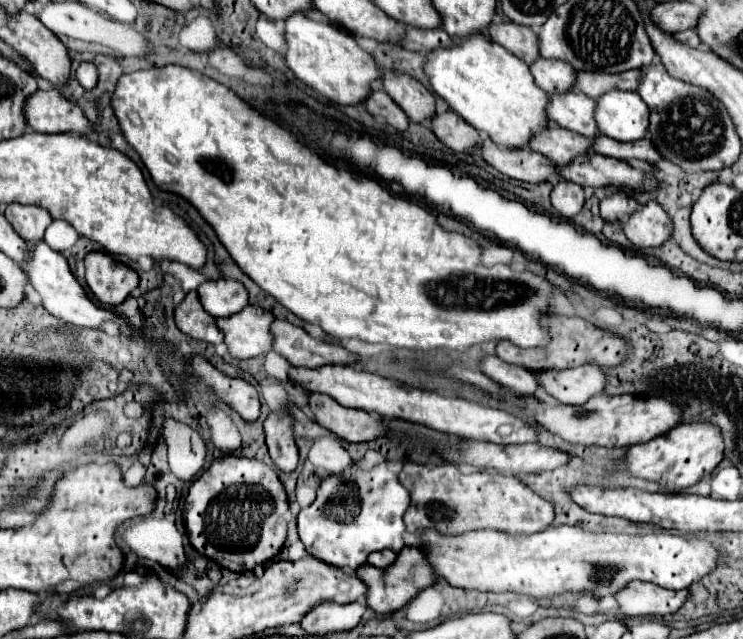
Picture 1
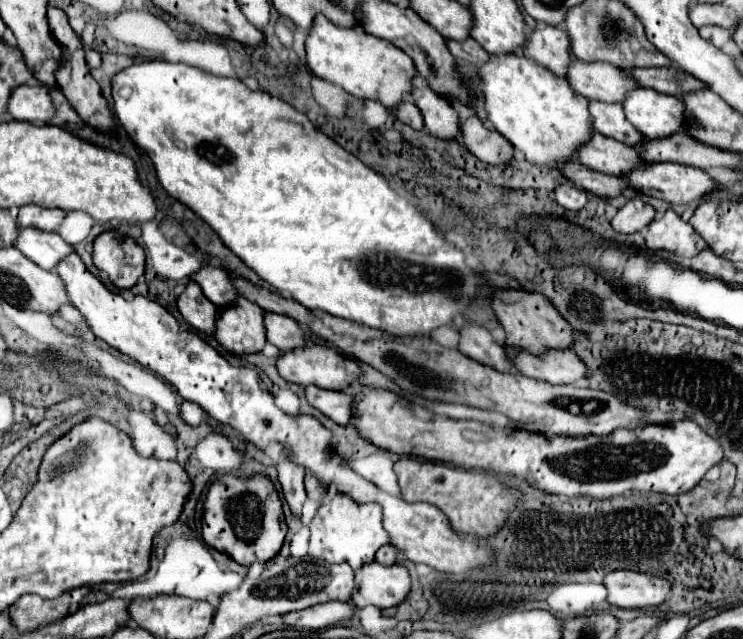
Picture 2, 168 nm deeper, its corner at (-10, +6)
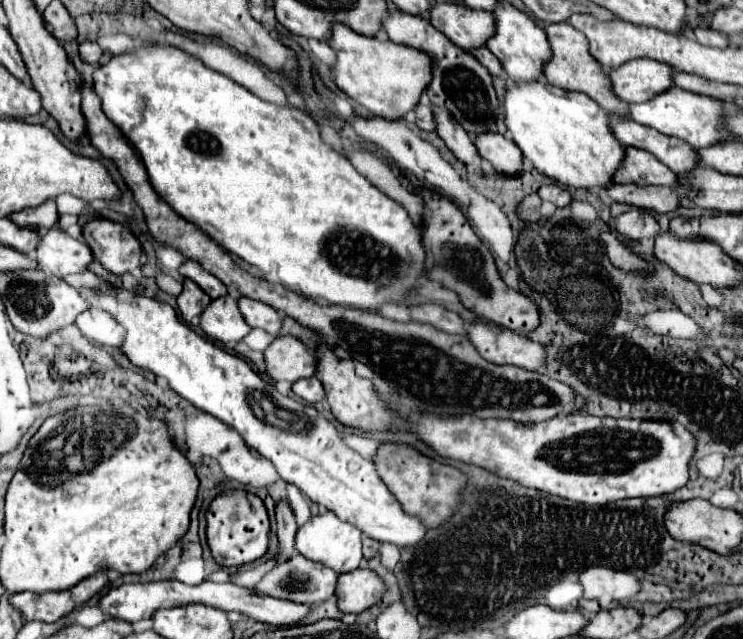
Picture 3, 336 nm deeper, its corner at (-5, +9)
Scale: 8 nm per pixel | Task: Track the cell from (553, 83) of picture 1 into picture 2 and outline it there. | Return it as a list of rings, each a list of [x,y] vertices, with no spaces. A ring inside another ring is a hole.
[[[574,59],[568,67],[566,77],[574,91],[582,93],[588,99],[600,99],[606,103],[622,103],[624,95],[638,87],[630,71],[600,61],[586,63]]]

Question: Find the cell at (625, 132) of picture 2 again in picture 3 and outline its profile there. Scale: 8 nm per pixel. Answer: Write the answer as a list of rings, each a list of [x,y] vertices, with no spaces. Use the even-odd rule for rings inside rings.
[[[609,114],[609,128],[621,144],[651,152],[659,162],[663,162],[673,172],[681,174],[699,166],[695,164],[695,156],[691,156],[691,146],[687,146],[683,140],[655,132],[647,126],[633,122],[627,116]]]

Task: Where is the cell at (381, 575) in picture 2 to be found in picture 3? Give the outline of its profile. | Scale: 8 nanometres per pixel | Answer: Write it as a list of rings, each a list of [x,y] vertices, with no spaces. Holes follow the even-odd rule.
[[[357,568],[349,574],[339,574],[339,584],[335,590],[337,606],[341,612],[363,612],[373,604],[381,602],[387,586],[383,578],[371,568]]]

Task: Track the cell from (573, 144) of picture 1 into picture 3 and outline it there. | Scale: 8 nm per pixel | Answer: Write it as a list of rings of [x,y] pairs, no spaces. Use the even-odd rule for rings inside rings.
[[[627,146],[625,158],[617,172],[613,174],[617,184],[639,184],[639,186],[673,186],[677,182],[677,174],[671,172],[665,164],[661,164],[653,154]]]

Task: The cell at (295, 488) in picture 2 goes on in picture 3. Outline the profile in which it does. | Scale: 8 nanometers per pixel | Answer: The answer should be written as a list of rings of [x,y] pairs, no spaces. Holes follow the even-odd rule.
[[[285,498],[279,500],[275,512],[277,512],[277,534],[279,534],[279,556],[275,560],[285,560],[287,556],[291,556],[295,534],[297,534],[299,526],[297,526],[289,500],[285,500]]]

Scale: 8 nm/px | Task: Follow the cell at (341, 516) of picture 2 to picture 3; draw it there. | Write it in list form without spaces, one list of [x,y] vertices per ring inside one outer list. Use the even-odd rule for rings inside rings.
[[[333,512],[313,516],[307,524],[303,524],[299,528],[299,532],[295,536],[295,546],[303,556],[307,556],[309,560],[319,560],[319,562],[335,568],[339,574],[353,572],[361,566],[361,560],[363,560],[361,542],[363,542],[363,532],[353,524],[341,522]]]

